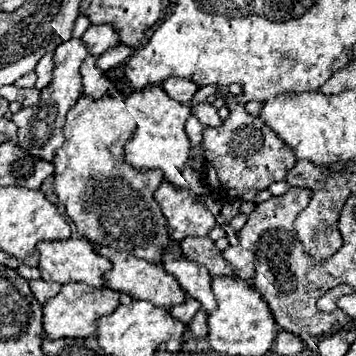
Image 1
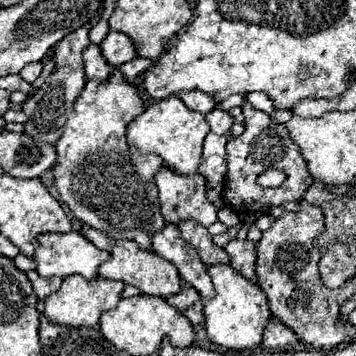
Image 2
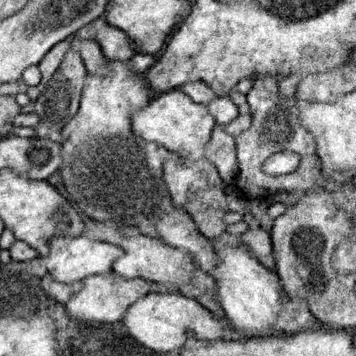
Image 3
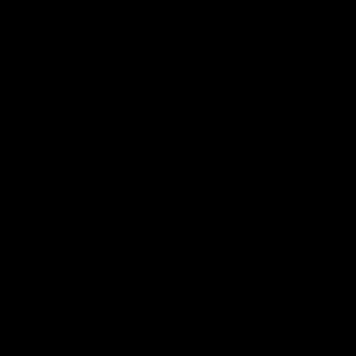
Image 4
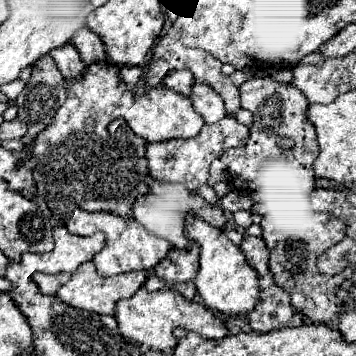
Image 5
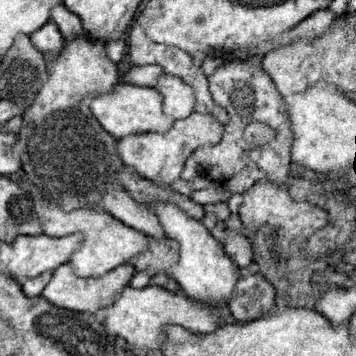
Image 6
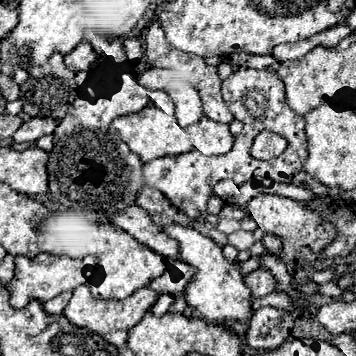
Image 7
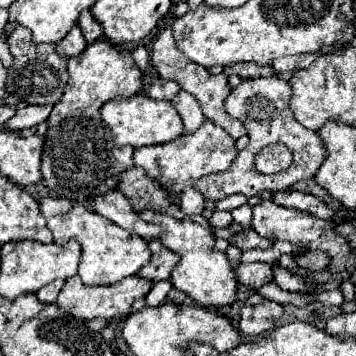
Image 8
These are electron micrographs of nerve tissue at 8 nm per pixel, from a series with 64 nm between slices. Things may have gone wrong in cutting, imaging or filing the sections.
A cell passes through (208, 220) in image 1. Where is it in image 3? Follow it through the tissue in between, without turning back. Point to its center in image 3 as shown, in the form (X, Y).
(187, 180)

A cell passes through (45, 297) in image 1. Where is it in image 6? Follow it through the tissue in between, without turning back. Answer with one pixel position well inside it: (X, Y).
(32, 288)

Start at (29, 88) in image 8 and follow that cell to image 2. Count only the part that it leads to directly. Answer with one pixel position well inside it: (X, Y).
(49, 108)

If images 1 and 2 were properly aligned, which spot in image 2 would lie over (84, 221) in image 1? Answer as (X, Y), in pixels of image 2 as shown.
(86, 212)

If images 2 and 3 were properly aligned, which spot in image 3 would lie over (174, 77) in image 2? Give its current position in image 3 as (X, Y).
(178, 69)

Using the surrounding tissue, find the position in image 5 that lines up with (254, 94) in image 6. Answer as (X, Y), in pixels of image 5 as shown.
(282, 104)

